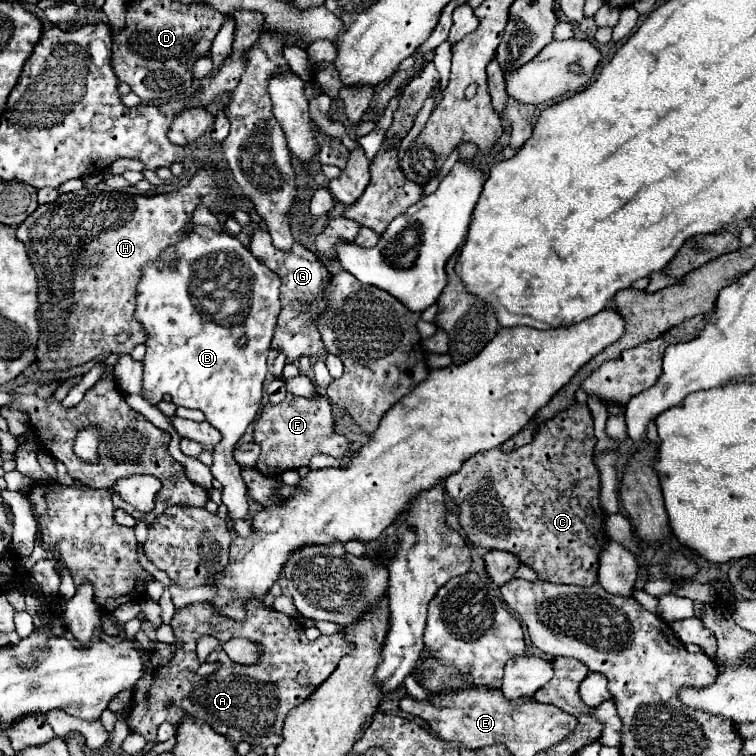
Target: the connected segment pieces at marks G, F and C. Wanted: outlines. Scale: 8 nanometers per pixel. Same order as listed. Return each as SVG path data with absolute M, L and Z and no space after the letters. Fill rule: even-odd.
M254 230L248 248L264 266L268 266L272 272L276 272L282 280L282 288L280 288L282 310L278 316L278 326L276 326L276 334L272 340L272 348L278 352L284 352L288 356L288 360L298 360L300 356L308 356L308 358L324 356L326 348L320 340L314 320L324 310L322 292L330 280L326 266L318 260L316 254L312 254L302 244L294 244L288 252L278 250L272 244L270 234L266 230Z
M286 394L286 398L272 406L266 404L260 418L254 424L254 442L260 444L260 464L256 466L264 476L276 478L286 470L306 466L314 454L330 454L336 458L346 458L350 454L350 442L334 432L332 408L326 396L302 398Z
M572 402L572 406L568 406L566 410L562 410L558 416L554 416L552 420L548 420L534 436L534 440L522 448L516 448L508 454L504 454L500 448L494 448L494 450L488 450L488 452L480 452L476 456L472 456L472 460L466 460L464 462L464 468L452 476L446 478L444 482L444 488L448 490L450 498L454 500L454 504L458 506L460 514L458 514L458 520L460 520L460 526L462 530L466 532L466 538L474 544L474 546L480 546L480 548L486 548L486 550L502 550L502 552L510 552L514 554L522 564L530 566L540 580L546 580L546 582L554 582L554 584L576 584L576 586L592 586L596 580L598 580L598 558L600 558L600 552L604 550L604 546L608 544L608 536L604 534L604 520L606 520L606 512L602 510L600 506L600 472L594 464L594 446L596 446L596 438L594 438L594 428L592 428L592 414L588 410L586 404L578 404L578 402Z

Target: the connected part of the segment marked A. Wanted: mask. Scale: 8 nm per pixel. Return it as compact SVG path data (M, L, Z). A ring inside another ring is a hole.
M252 600L248 602L246 608L248 616L242 622L236 620L224 620L222 616L216 616L212 612L212 606L206 602L198 602L194 606L182 608L174 614L170 626L176 638L180 638L184 642L184 648L176 646L176 644L162 644L162 654L160 656L160 642L156 642L156 650L150 652L142 652L144 660L146 660L146 674L142 676L142 680L138 680L136 690L134 690L134 700L130 706L130 716L128 716L128 728L132 732L138 732L142 736L146 736L150 742L156 740L156 730L162 722L172 722L172 724L180 724L184 714L186 716L194 716L204 720L206 724L210 724L212 728L216 728L216 732L220 732L222 736L228 736L228 740L232 742L250 742L252 746L278 746L282 742L282 726L284 726L284 718L286 714L302 704L302 700L306 700L336 668L336 664L340 662L340 658L344 654L348 654L352 650L352 646L346 642L344 632L332 634L332 636L320 636L318 640L308 640L304 634L302 624L296 618L284 616L278 610L266 608L260 600ZM210 634L222 642L228 642L230 638L236 636L248 636L250 640L256 640L260 644L260 648L264 650L264 660L256 666L240 666L234 664L228 656L208 656L206 662L220 662L220 668L214 674L208 676L198 676L196 670L200 668L200 660L196 656L196 642L200 636Z

